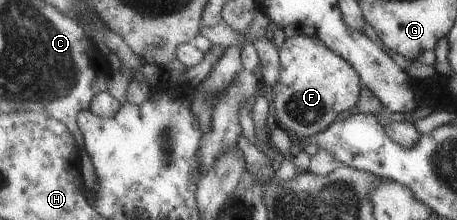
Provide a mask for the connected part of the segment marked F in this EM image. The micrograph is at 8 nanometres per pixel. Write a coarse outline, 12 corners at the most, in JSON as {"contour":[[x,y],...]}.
{"contour":[[316,34],[286,39],[275,124],[318,135],[359,106],[348,60]]}

